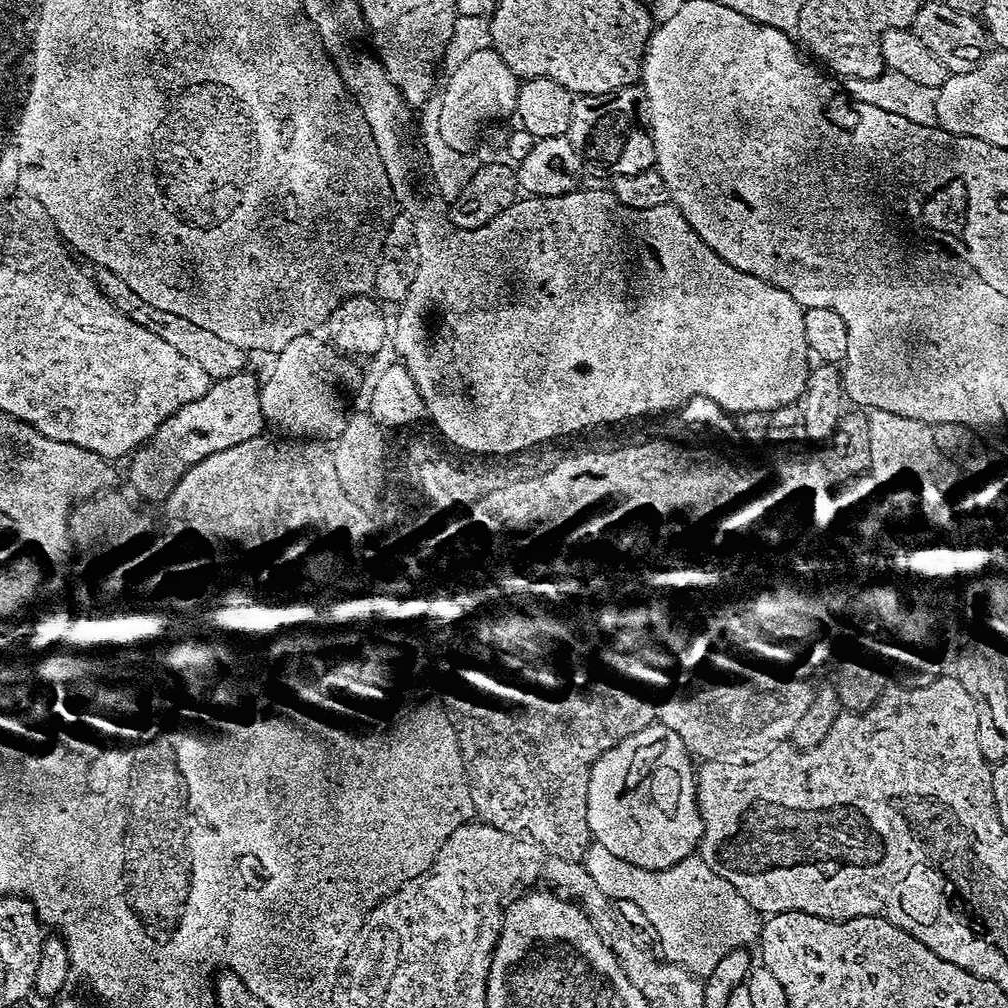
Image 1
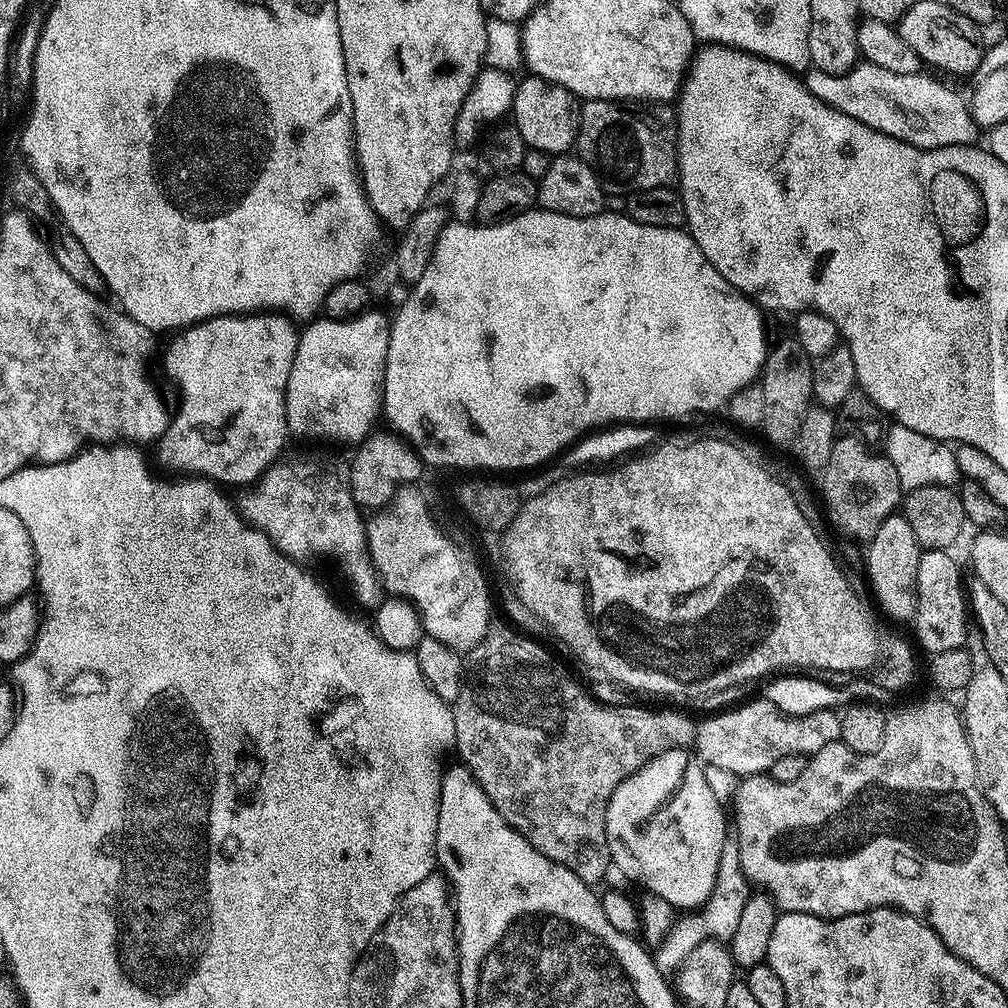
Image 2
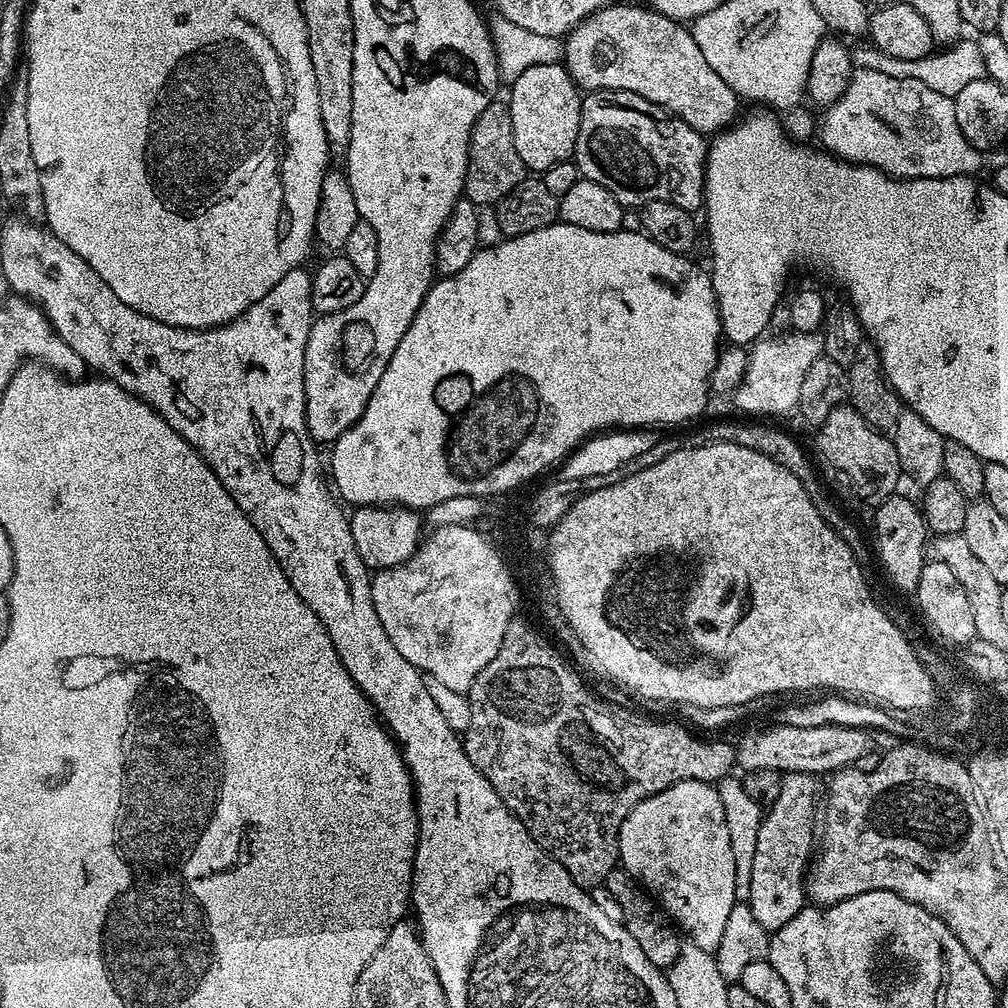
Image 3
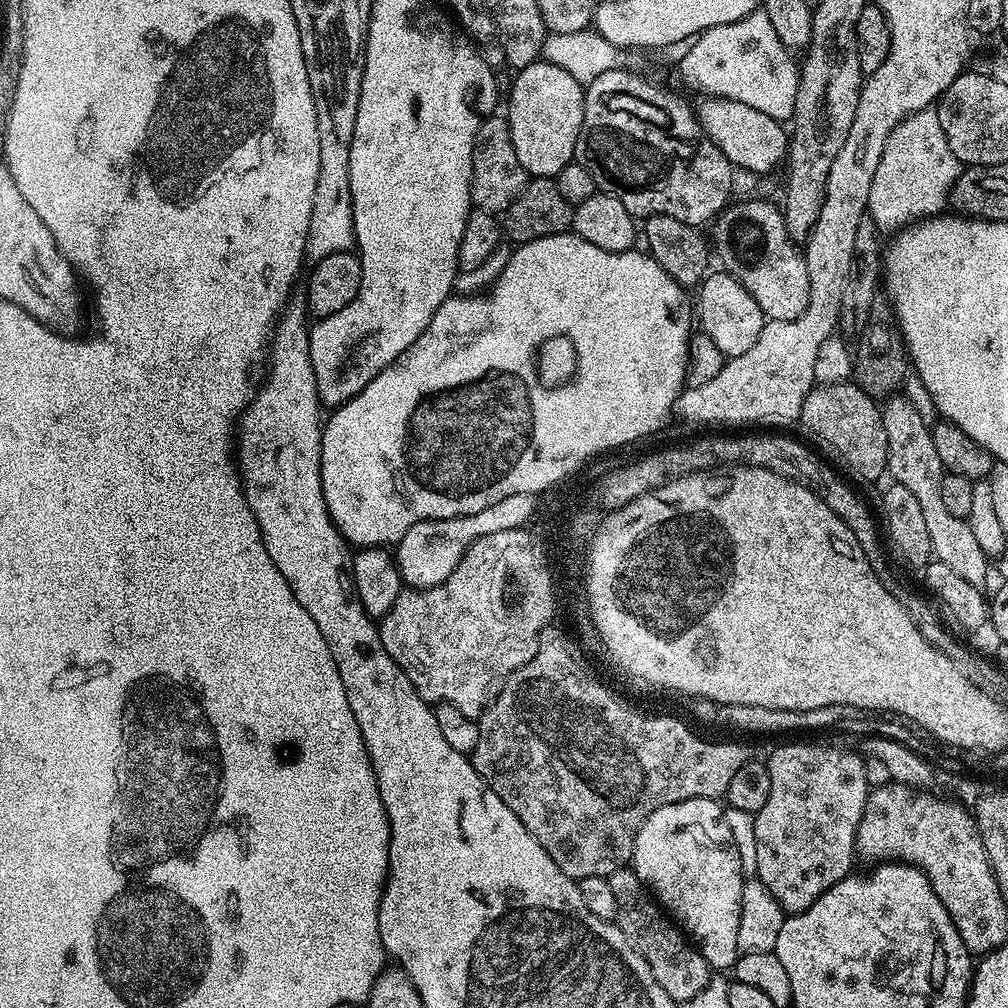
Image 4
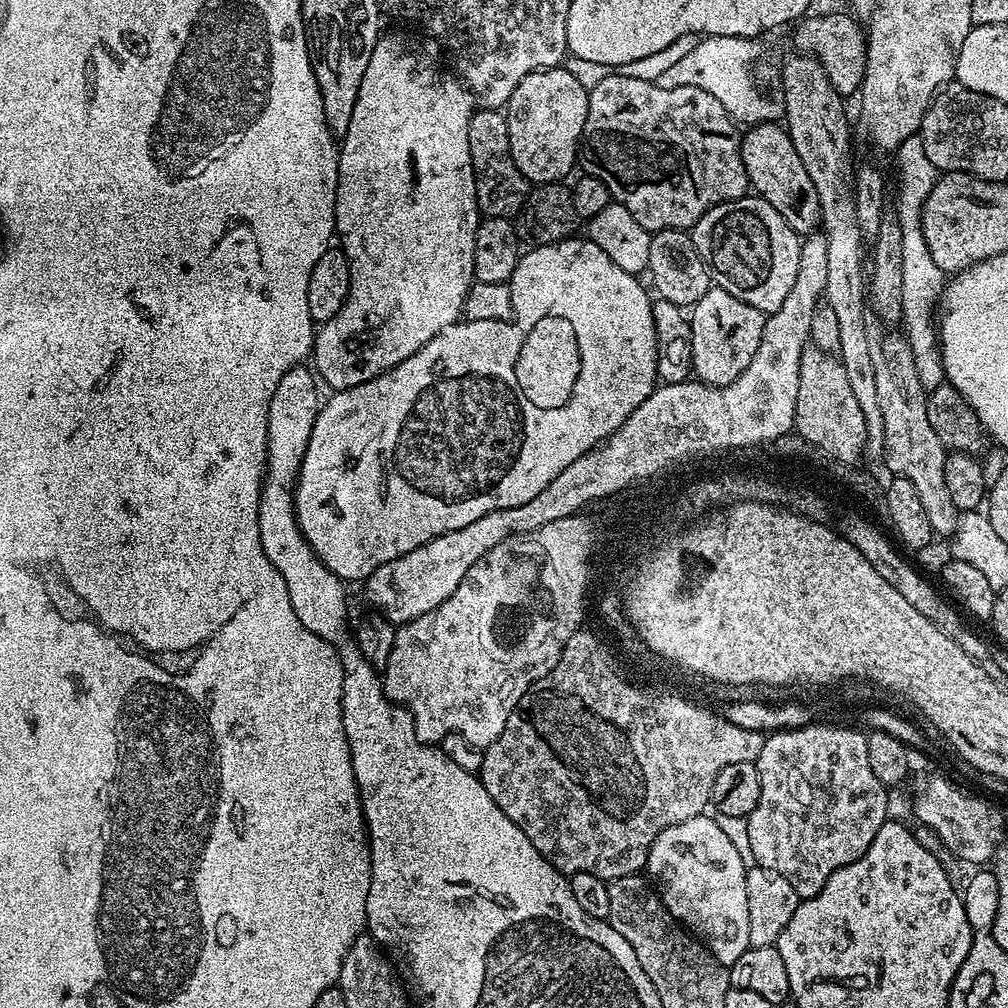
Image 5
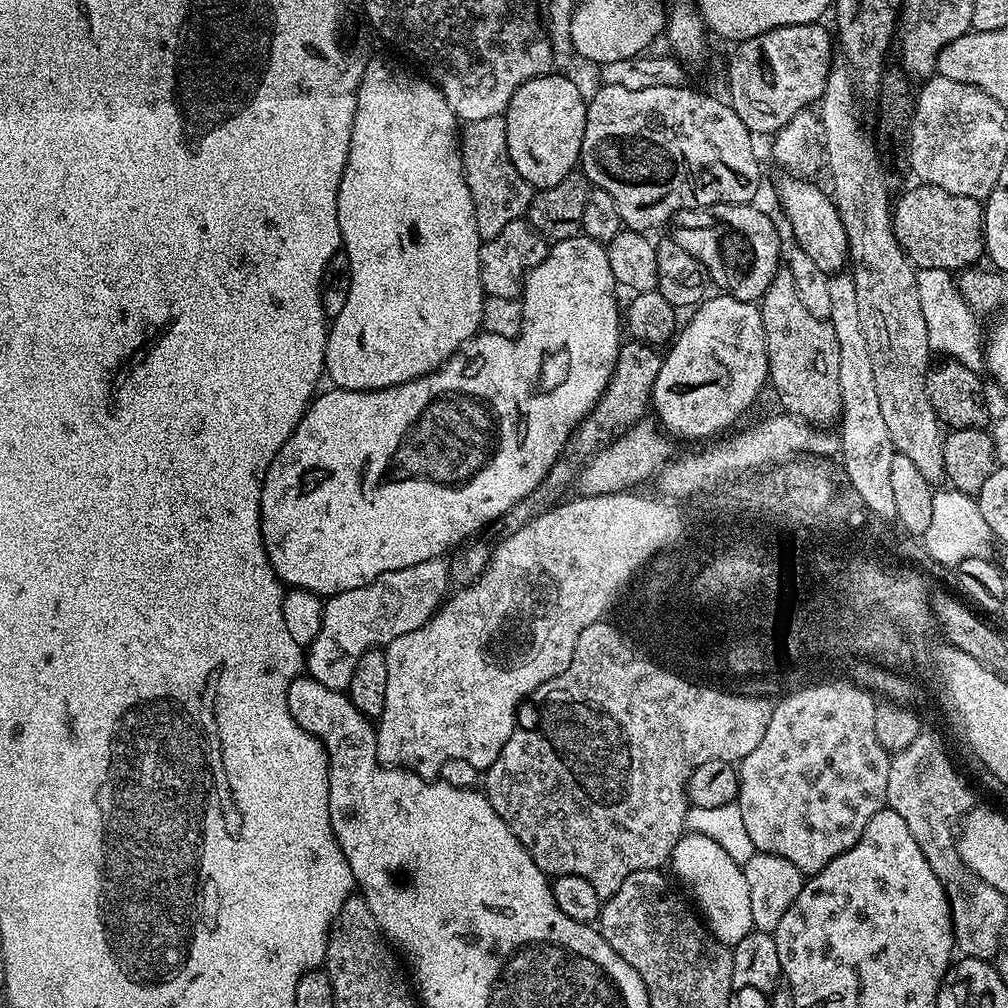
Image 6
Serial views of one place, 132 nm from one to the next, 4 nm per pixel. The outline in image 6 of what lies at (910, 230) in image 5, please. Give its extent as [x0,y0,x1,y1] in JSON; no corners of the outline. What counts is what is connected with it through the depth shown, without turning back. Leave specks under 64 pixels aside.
[916,268,985,372]

